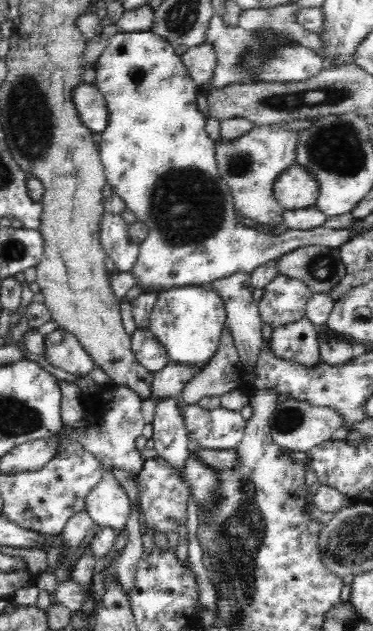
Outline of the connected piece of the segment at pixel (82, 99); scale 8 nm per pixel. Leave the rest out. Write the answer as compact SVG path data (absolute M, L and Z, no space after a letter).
M83 81L75 89L73 101L83 126L89 128L96 137L103 133L109 121L109 109L102 93L93 84Z

